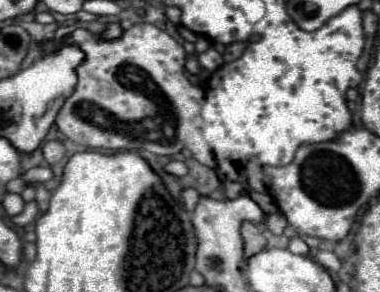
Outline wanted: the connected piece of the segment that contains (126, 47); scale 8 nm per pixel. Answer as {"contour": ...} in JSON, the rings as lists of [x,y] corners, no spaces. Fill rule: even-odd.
{"contour":[[[140,22],[124,30],[118,40],[104,42],[98,40],[96,34],[78,28],[64,42],[74,42],[86,52],[86,60],[78,66],[78,86],[56,116],[56,126],[66,138],[94,150],[148,150],[162,156],[172,156],[188,148],[192,155],[184,152],[185,157],[194,156],[200,164],[216,168],[214,154],[202,138],[204,120],[200,118],[208,82],[193,84],[188,80],[188,76],[184,74],[186,52],[182,44],[178,44],[166,30]]]}

